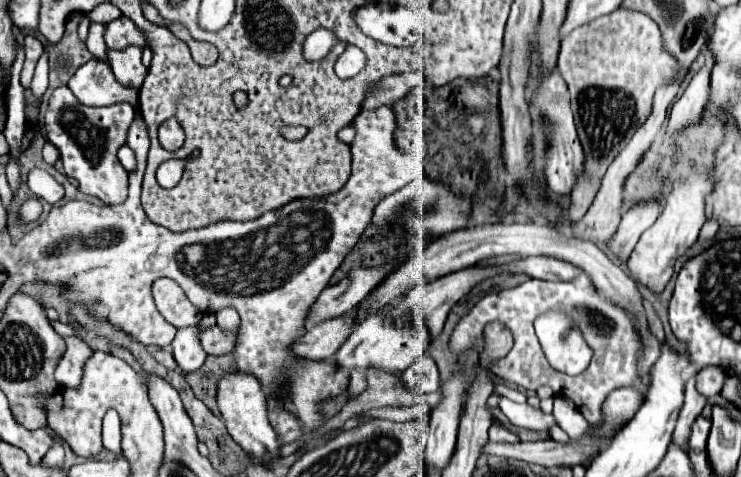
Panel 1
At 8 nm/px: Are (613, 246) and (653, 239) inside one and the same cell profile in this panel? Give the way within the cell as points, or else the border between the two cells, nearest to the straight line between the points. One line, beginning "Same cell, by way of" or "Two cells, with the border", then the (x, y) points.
Two cells, with the border (627, 262), (640, 236), (650, 226), (654, 225), (658, 216), (662, 215), (664, 205)

